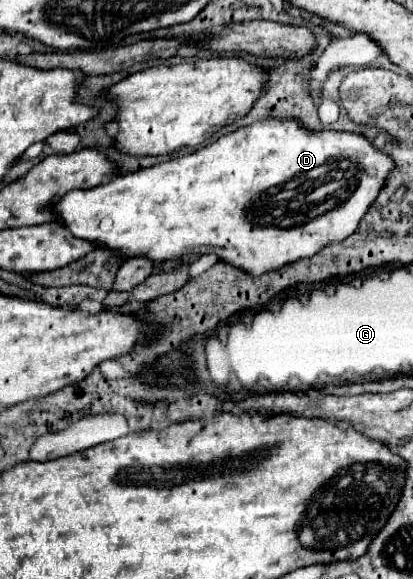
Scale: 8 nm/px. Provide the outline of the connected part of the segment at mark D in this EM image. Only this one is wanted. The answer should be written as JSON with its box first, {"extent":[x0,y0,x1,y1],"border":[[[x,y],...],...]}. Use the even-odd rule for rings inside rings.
{"extent":[52,120,394,276],"border":[[[262,120],[262,122],[254,122],[250,126],[238,128],[232,134],[220,136],[218,140],[210,142],[208,146],[168,160],[168,162],[160,162],[154,164],[150,168],[142,168],[124,176],[114,176],[110,182],[88,188],[88,190],[70,190],[66,196],[58,198],[56,204],[52,206],[52,214],[56,216],[56,222],[60,222],[72,236],[80,238],[80,240],[88,240],[92,244],[96,244],[98,248],[106,248],[112,252],[112,256],[120,256],[122,260],[134,258],[134,256],[144,256],[150,258],[152,262],[166,262],[172,258],[182,258],[186,254],[210,254],[214,252],[218,256],[220,262],[226,262],[230,266],[236,266],[252,276],[260,276],[264,272],[276,270],[284,264],[296,262],[300,258],[310,258],[316,252],[322,250],[322,246],[330,244],[330,242],[340,242],[346,236],[350,236],[362,216],[366,214],[368,206],[376,200],[380,186],[384,186],[384,178],[388,176],[388,170],[394,166],[392,158],[388,158],[380,148],[376,148],[372,142],[368,142],[364,136],[360,134],[352,134],[352,132],[334,132],[334,130],[326,130],[326,132],[310,132],[306,128],[302,128],[302,124],[298,120]]]}

